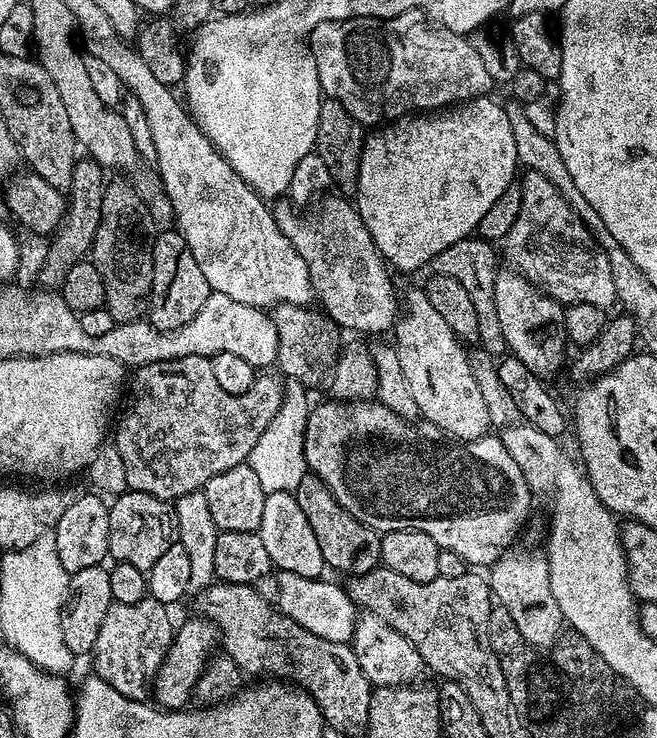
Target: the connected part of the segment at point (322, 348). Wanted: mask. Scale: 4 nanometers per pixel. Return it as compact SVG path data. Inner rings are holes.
M277 304L271 309L270 315L274 330L278 330L276 364L289 381L311 386L335 369L342 351L342 343L340 344L339 338L336 337L338 326L330 317L325 316L319 307Z

